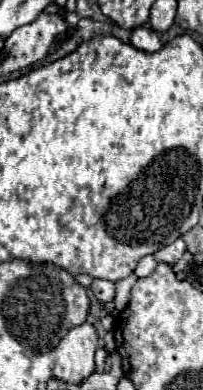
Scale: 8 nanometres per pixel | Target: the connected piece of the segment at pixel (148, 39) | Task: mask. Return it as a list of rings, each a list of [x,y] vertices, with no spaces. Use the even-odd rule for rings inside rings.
[[[139,26],[131,32],[131,44],[143,52],[157,52],[163,46],[159,36],[145,26]]]

